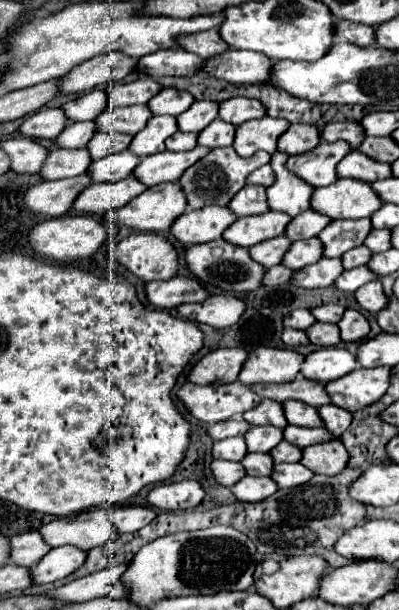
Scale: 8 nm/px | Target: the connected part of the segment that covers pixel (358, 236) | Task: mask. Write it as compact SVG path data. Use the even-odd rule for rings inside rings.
M370 218L328 224L318 236L324 244L324 256L340 258L344 252L364 244L364 238L370 234L370 230L372 230Z

